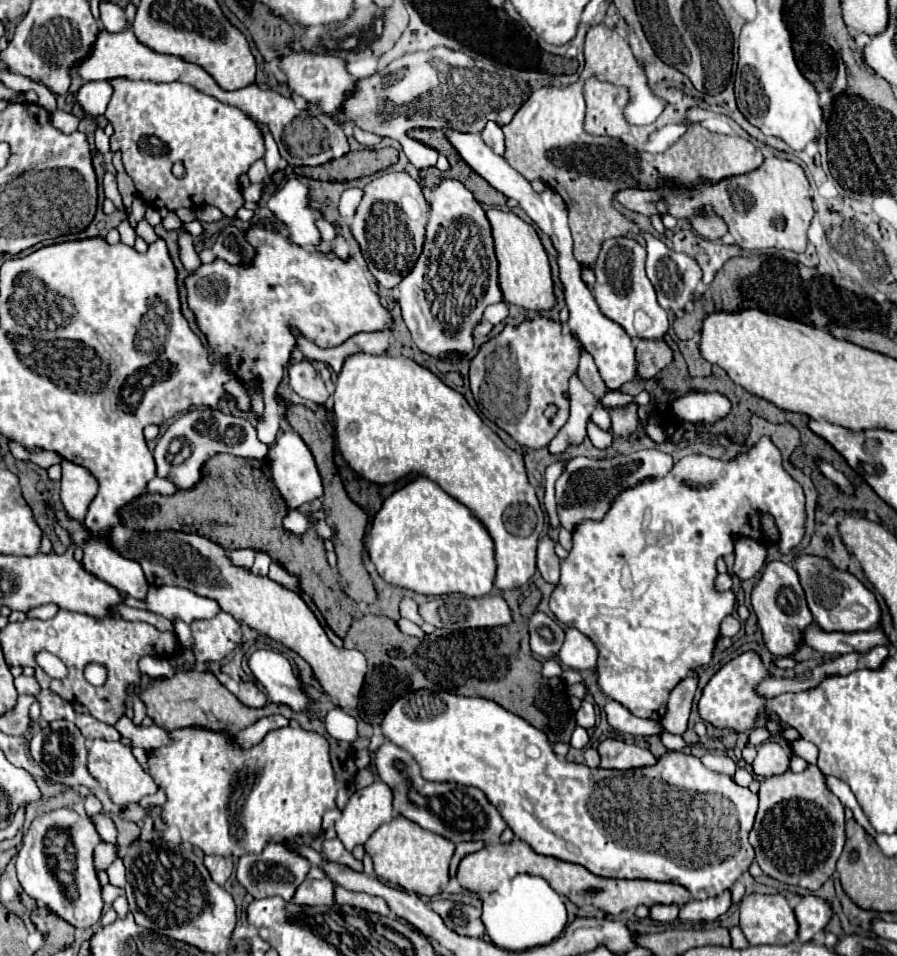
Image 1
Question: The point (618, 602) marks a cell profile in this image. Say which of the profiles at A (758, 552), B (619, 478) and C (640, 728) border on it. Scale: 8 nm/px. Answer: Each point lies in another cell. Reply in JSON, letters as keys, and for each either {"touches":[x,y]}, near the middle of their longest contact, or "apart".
{"A":{"touches":[747,537]},"B":{"touches":[620,492]},"C":{"touches":[632,712]}}

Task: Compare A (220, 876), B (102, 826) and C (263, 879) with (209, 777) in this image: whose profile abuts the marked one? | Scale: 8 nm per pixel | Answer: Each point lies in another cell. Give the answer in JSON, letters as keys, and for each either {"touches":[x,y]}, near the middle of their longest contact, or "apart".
{"A":{"touches":[219,855]},"B":"apart","C":{"touches":[255,852]}}

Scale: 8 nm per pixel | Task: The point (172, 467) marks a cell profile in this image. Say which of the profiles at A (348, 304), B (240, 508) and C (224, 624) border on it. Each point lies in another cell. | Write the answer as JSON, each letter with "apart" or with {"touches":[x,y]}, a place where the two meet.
{"A":{"touches":[260,440]},"B":{"touches":[217,454]},"C":"apart"}

